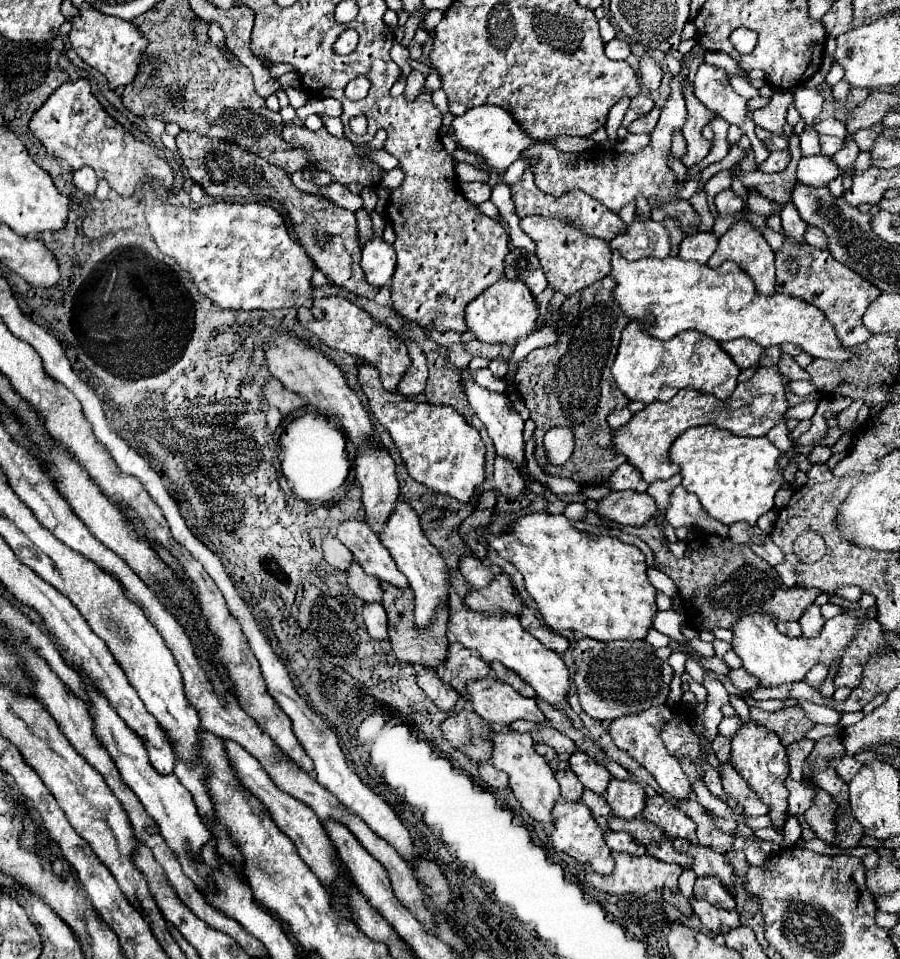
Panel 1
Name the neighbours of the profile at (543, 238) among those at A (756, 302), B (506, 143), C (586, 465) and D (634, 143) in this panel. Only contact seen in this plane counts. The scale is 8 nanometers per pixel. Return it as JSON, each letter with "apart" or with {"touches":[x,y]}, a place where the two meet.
{"A":{"touches":[609,262]},"B":"apart","C":{"touches":[588,285]},"D":"apart"}

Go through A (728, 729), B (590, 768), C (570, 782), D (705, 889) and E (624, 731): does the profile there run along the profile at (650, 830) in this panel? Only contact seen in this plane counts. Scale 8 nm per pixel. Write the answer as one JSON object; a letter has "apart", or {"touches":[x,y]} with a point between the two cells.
{"A":"apart","B":"apart","C":"apart","D":"apart","E":"apart"}

